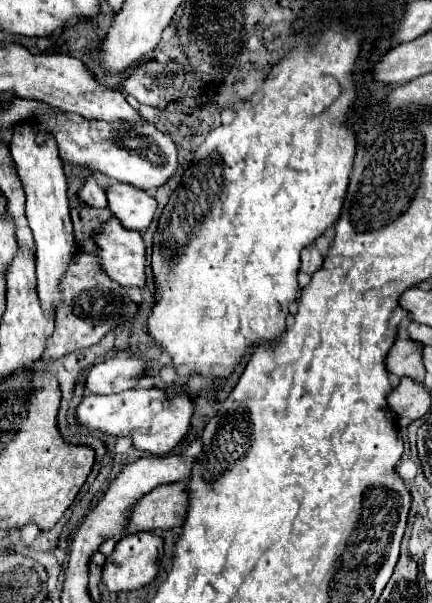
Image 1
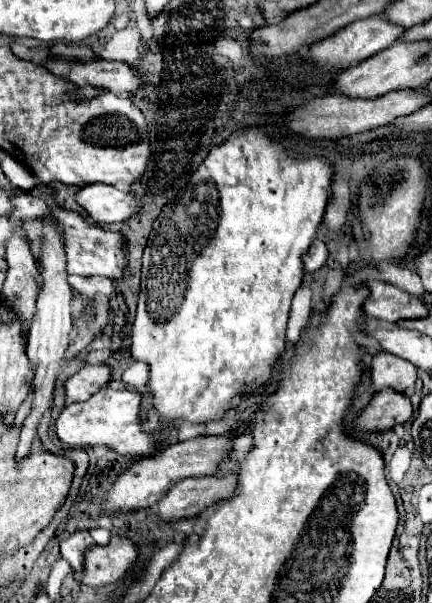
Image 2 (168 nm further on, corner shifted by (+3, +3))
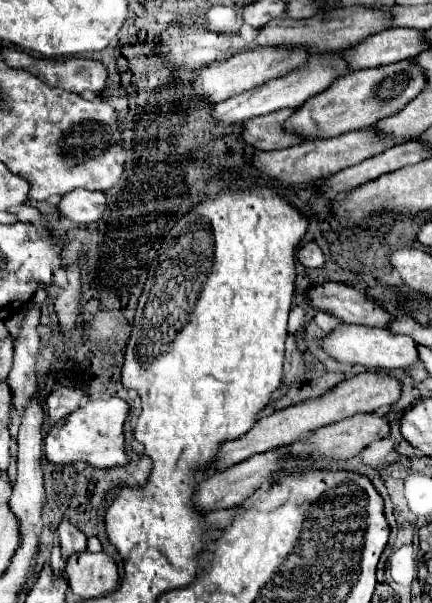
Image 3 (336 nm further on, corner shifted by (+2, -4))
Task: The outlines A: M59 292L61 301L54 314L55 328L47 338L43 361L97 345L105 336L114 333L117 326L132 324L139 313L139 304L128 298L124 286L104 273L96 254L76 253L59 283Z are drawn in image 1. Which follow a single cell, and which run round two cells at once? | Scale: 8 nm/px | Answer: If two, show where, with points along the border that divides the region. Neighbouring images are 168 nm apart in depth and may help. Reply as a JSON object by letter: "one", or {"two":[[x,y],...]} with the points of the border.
{"A":"one"}

